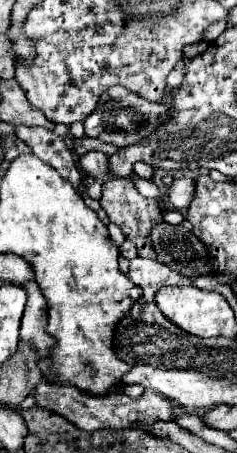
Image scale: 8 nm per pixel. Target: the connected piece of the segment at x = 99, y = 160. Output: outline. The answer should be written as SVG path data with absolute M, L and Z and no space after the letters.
M87 151L85 155L79 157L79 163L95 179L101 179L101 181L113 179L113 175L107 171L107 155L101 151Z

